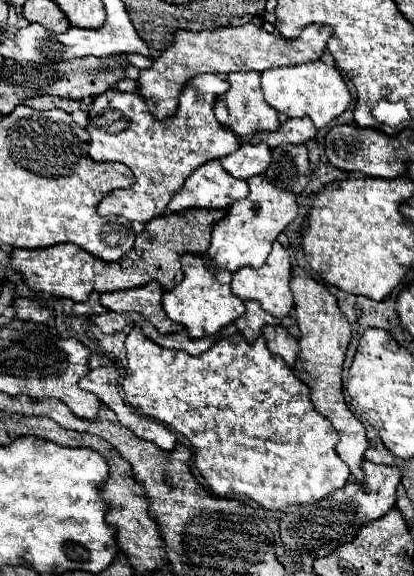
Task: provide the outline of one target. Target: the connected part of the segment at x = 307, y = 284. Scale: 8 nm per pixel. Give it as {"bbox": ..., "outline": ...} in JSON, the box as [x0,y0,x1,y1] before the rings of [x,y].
{"bbox":[291,268,367,482],"outline":[[[297,268],[291,274],[291,292],[295,296],[295,316],[297,316],[297,326],[301,330],[301,340],[299,340],[299,358],[293,366],[297,376],[311,388],[311,402],[315,404],[315,410],[323,414],[333,428],[339,434],[339,444],[337,444],[337,454],[339,458],[349,466],[351,476],[355,482],[363,478],[363,454],[367,450],[367,438],[365,438],[365,426],[361,420],[353,416],[353,412],[347,408],[343,400],[343,382],[341,382],[341,368],[345,360],[347,346],[351,342],[351,326],[343,312],[337,306],[337,298],[327,290],[325,284],[315,282],[305,270]]]}

